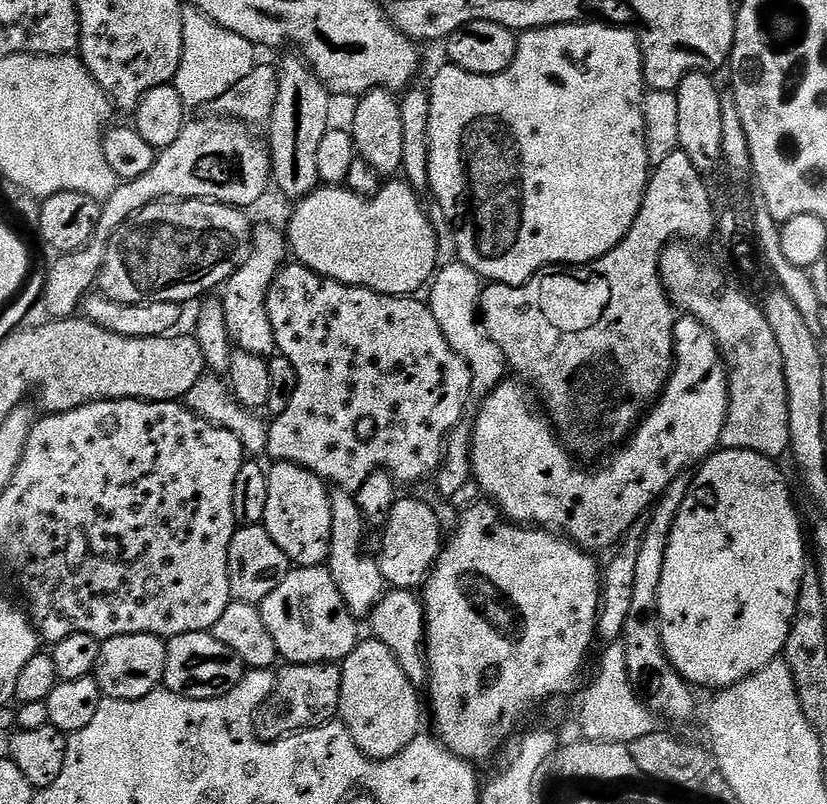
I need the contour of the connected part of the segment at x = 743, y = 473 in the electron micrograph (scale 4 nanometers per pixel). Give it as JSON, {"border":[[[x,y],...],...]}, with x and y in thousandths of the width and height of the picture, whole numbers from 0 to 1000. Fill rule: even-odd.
{"border":[[[872,556],[845,578],[842,593],[817,637],[817,648],[811,648],[808,663],[808,678],[800,704],[800,724],[796,729],[796,749],[793,764],[798,774],[798,792],[803,812],[808,821],[822,835],[826,846],[838,853],[848,851],[851,856],[869,858],[881,851],[889,851],[908,840],[914,832],[924,830],[932,821],[940,820],[948,810],[948,799],[958,777],[963,744],[967,725],[975,710],[972,703],[972,672],[975,677],[975,657],[967,653],[967,642],[958,628],[958,617],[953,613],[953,602],[948,592],[937,582],[935,573],[927,567],[900,560],[897,557]]]}

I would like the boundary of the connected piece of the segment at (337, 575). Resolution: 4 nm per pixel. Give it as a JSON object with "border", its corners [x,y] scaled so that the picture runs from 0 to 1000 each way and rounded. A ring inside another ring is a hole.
{"border":[[[406,609],[399,616],[399,667],[394,705],[404,719],[404,729],[414,739],[418,754],[432,769],[444,767],[467,734],[458,700],[440,693],[440,655],[443,648],[429,616],[421,609]]]}

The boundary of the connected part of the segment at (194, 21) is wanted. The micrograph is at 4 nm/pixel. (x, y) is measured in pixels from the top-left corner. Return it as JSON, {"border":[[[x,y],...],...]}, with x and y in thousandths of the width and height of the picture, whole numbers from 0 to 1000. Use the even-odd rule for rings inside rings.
{"border":[[[231,7],[220,17],[220,72],[210,96],[210,103],[220,127],[255,131],[268,117],[273,117],[312,78],[311,56],[297,47],[264,32],[253,20],[245,20]]]}

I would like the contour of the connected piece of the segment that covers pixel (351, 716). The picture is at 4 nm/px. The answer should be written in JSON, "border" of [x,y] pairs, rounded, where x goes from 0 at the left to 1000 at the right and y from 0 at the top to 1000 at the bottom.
{"border":[[[453,794],[437,795],[421,816],[414,822],[410,832],[411,878],[410,894],[423,908],[428,923],[451,945],[466,945],[481,937],[501,919],[508,905],[508,866],[505,856],[487,837],[478,815],[469,811],[468,803]]]}

